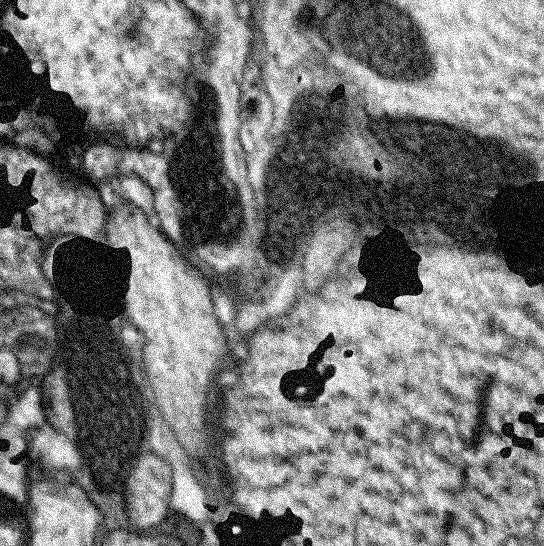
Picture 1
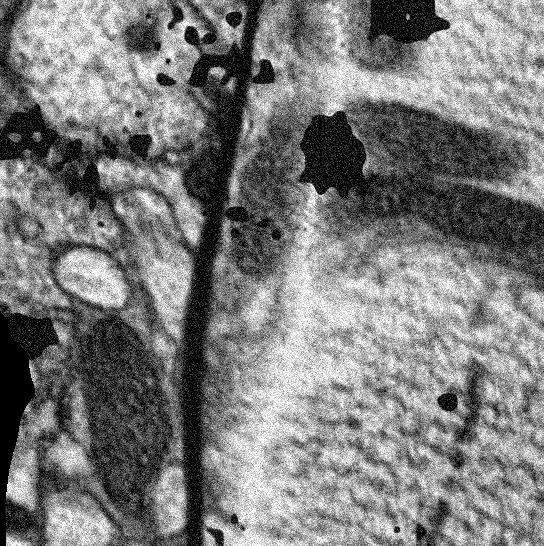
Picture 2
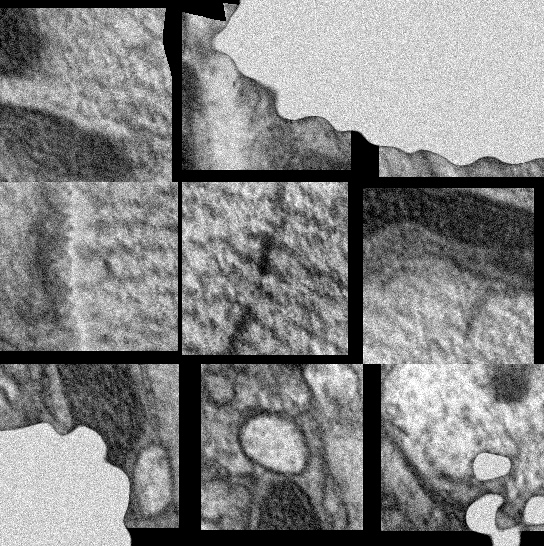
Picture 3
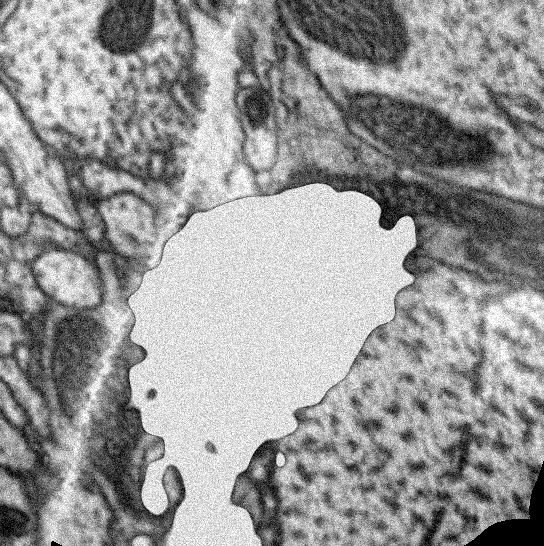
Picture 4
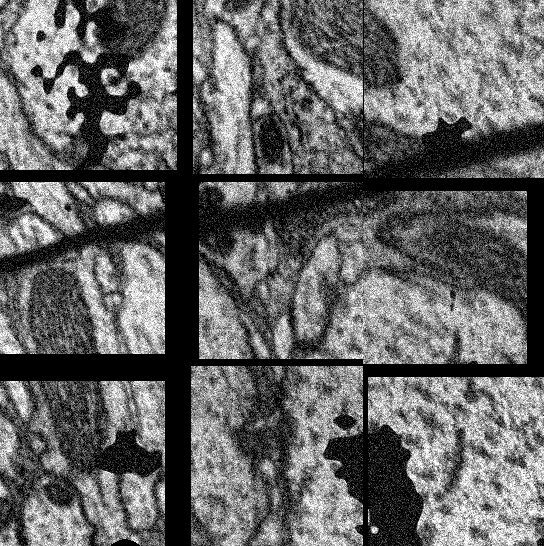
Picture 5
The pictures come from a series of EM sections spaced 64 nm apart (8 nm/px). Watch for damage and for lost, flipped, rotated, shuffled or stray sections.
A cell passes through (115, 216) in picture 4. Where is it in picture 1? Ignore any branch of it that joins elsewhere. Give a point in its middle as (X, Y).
(120, 189)

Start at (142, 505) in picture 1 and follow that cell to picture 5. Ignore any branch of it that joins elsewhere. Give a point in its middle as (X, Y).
(139, 497)

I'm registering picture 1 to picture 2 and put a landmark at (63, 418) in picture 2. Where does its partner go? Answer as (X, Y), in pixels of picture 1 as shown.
(46, 408)

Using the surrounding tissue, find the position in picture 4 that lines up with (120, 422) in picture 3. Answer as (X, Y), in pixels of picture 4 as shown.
(125, 421)

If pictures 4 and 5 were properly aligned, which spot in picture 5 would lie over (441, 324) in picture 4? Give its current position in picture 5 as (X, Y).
(413, 323)

